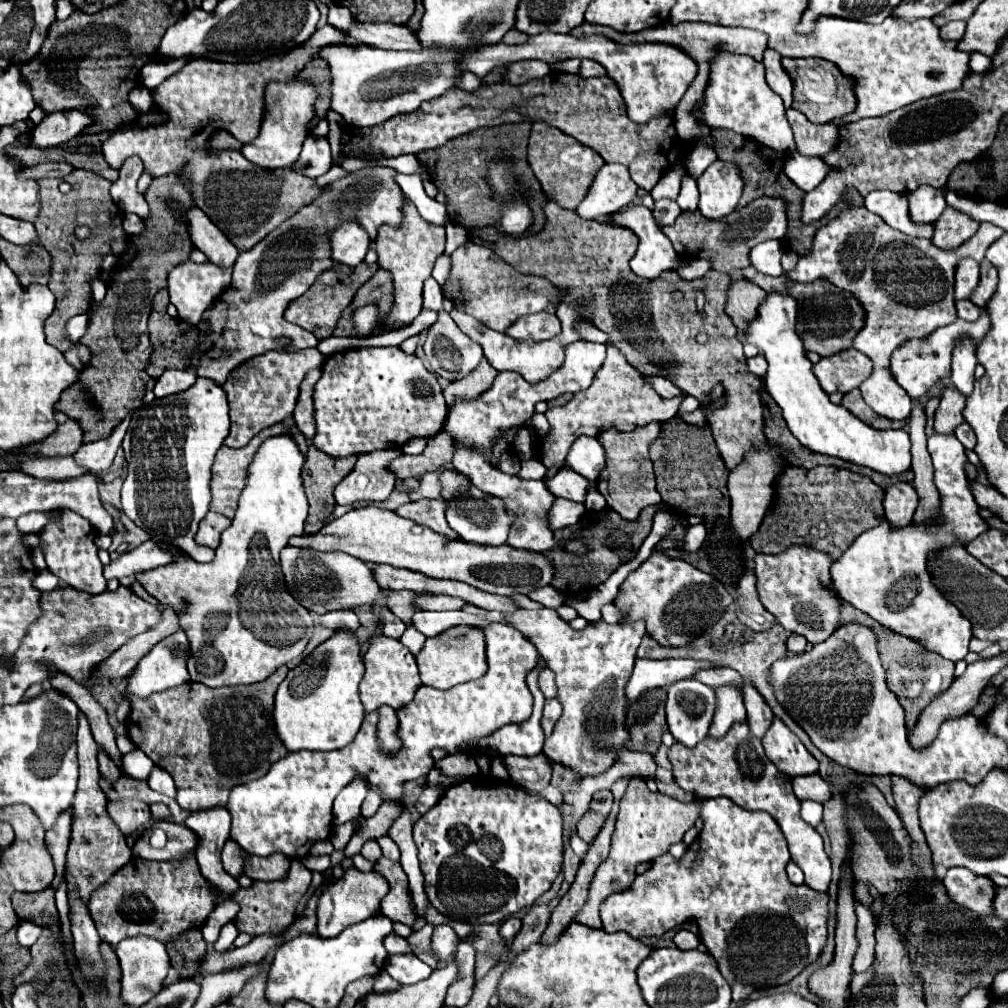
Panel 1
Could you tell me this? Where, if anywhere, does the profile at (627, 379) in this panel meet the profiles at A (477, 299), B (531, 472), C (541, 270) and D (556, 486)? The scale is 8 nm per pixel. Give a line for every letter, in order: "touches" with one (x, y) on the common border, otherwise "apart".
A: apart
B: touches (541, 464)
C: touches (626, 358)
D: touches (555, 474)

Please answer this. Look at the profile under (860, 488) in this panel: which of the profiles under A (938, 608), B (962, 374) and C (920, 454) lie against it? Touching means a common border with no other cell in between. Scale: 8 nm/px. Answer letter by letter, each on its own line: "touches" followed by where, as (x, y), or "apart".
A: touches (857, 537)
B: apart
C: apart

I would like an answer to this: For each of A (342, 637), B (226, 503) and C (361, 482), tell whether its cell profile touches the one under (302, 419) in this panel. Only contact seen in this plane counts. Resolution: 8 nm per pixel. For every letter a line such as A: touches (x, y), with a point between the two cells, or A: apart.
A: apart
B: touches (299, 430)
C: apart

